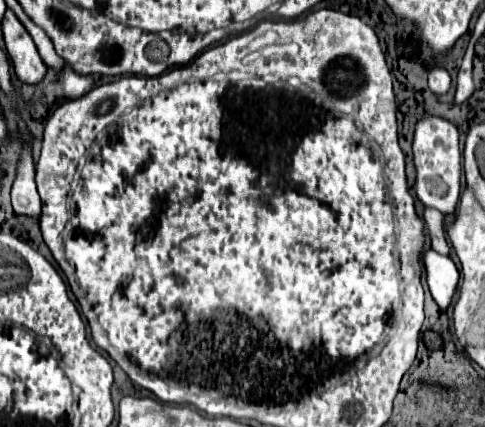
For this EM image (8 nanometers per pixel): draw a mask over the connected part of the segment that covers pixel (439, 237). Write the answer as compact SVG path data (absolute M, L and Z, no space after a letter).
M424 208L424 224L432 242L432 248L440 254L448 254L448 242L444 234L444 214L434 208Z

